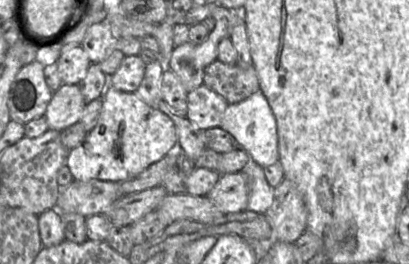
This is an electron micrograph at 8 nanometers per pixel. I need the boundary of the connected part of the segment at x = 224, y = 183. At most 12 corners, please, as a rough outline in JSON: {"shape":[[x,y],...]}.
{"shape":[[243,172],[223,174],[206,195],[224,214],[247,209]]}

